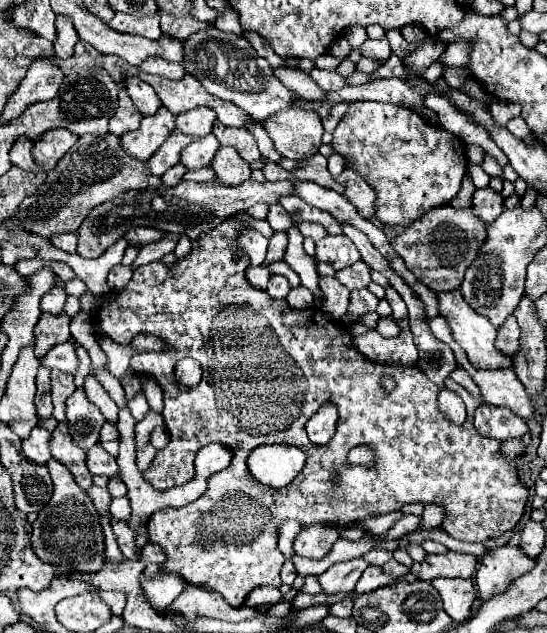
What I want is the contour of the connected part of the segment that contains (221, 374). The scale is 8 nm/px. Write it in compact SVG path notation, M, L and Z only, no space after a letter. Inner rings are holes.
M233 219L223 221L209 235L201 235L201 249L193 249L191 255L179 259L173 269L167 269L161 261L137 267L123 291L111 291L101 297L101 309L95 315L99 335L105 335L115 343L129 343L139 333L151 333L169 343L169 349L163 353L139 353L131 359L131 369L137 375L153 377L163 389L163 419L171 439L165 449L157 451L151 467L145 471L145 479L157 489L169 489L191 481L195 473L195 453L207 443L221 443L229 447L233 455L227 469L211 475L209 493L205 497L193 501L191 507L163 509L153 513L149 519L149 537L157 541L165 553L169 553L169 561L163 565L163 569L169 573L179 573L193 585L215 589L231 607L241 607L245 597L255 587L281 585L279 571L285 563L285 557L277 547L277 537L281 523L287 519L297 520L304 527L317 523L343 527L371 515L399 511L407 503L439 503L445 507L443 531L455 539L487 541L513 531L525 511L527 489L517 479L515 463L509 465L501 461L501 443L483 439L473 429L473 411L483 401L475 399L461 385L447 379L447 389L455 391L467 405L465 423L451 425L437 409L439 387L429 381L419 367L381 365L369 361L357 349L353 333L341 327L341 323L331 321L321 309L303 309L303 321L285 325L283 317L287 313L295 313L299 319L301 311L291 309L287 301L275 301L265 291L249 285L245 277L249 257L233 249L231 241L241 229L243 227ZM183 357L191 357L201 363L203 379L197 387L183 387L173 375L177 361ZM381 375L395 377L397 387L393 393L383 393ZM325 403L333 403L339 411L337 433L327 445L313 445L307 439L305 423ZM201 419L207 419L207 429L201 425ZM263 443L291 443L307 455L301 475L283 489L261 485L247 471L247 453ZM361 443L373 447L377 457L375 469L347 463L349 449ZM223 499L225 507L217 507L217 503Z

